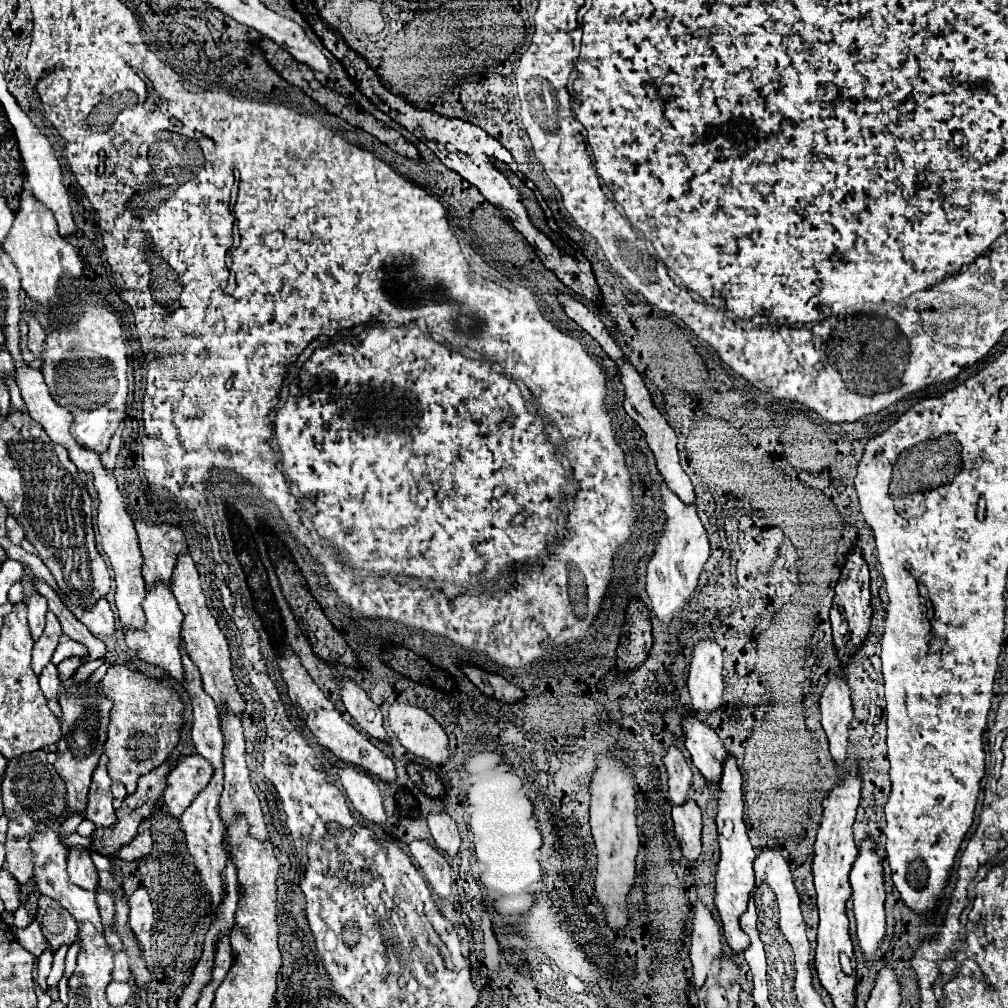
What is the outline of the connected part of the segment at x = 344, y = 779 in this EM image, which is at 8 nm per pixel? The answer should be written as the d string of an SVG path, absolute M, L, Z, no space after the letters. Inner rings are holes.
M347 766L347 768L339 768L339 778L353 808L361 814L361 818L377 826L387 826L383 800L371 776L365 774L363 770L355 770L353 766Z

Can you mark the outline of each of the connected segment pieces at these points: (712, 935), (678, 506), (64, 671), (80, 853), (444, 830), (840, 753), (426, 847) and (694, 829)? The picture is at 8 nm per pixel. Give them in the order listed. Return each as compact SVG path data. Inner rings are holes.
M697 904L693 918L693 940L691 940L691 964L695 990L703 986L705 978L717 976L721 972L721 934L719 924L711 912Z
M663 486L663 510L667 514L667 526L647 564L647 594L651 598L651 610L663 626L669 626L697 590L699 576L709 558L709 540L695 506L683 504L667 486Z
M73 656L73 658L63 660L63 662L57 666L57 668L59 668L59 672L61 672L61 680L69 678L69 676L71 676L71 672L75 672L81 664L83 664L83 658L79 658L79 656Z
M71 846L67 854L67 874L69 880L79 888L97 888L99 876L91 862L91 854L83 846Z
M431 812L427 822L437 848L453 858L459 852L459 844L461 844L457 824L445 812Z
M833 678L821 694L821 724L829 738L829 750L837 766L845 764L849 750L849 724L853 720L851 692L843 678Z
M425 840L411 842L409 852L411 852L413 862L425 874L425 880L431 884L433 892L439 898L449 898L453 878L451 878L451 868L449 868L449 862L445 860L445 856Z
M687 800L681 806L673 806L675 838L681 846L683 856L689 862L695 862L701 854L701 812L693 800Z

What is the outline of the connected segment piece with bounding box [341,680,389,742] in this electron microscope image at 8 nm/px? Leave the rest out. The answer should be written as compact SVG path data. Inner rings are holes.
M343 680L341 682L341 700L347 708L347 712L353 716L353 720L359 724L359 728L381 740L381 742L389 742L389 736L383 728L383 718L381 718L381 712L379 708L369 700L369 696L351 680Z

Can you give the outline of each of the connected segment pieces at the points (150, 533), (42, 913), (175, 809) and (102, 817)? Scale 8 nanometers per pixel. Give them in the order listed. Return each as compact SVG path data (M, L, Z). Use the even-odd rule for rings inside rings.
M135 522L135 530L139 534L139 546L143 552L143 578L147 588L153 584L171 586L171 576L179 556L185 556L187 542L183 532L175 526L149 526L147 522Z
M49 896L39 898L37 920L41 924L43 936L49 940L49 944L53 944L53 950L57 950L61 944L71 944L79 930L73 916L69 916L69 912Z
M179 756L173 770L167 776L167 788L163 792L169 814L173 818L181 816L181 812L185 812L185 808L189 808L197 794L207 786L211 776L213 768L203 756Z
M101 754L101 760L93 772L91 788L89 788L89 802L85 816L95 822L95 826L109 826L115 820L115 810L111 806L111 778L107 774L107 754Z

